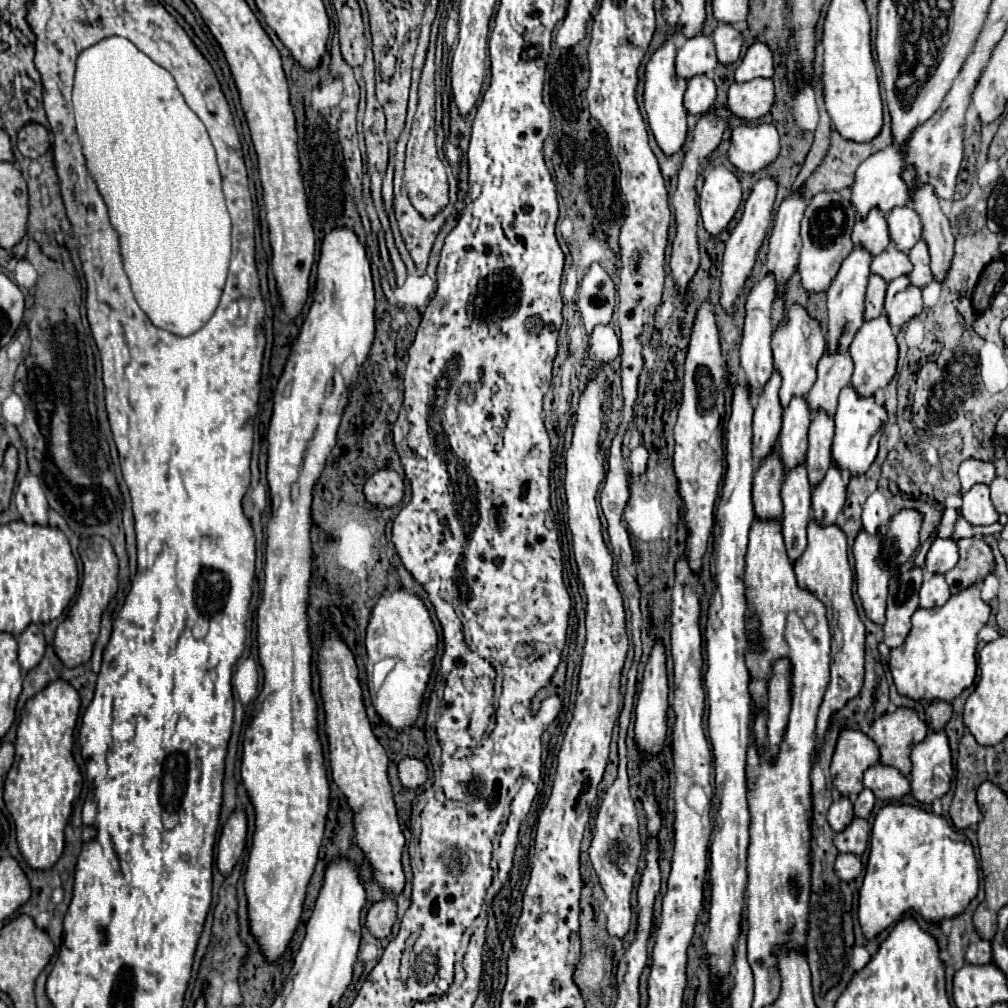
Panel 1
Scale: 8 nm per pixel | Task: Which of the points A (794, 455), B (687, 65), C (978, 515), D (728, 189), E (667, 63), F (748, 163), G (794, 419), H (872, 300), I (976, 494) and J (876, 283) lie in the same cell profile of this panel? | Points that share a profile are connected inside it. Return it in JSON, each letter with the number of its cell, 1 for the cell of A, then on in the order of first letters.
{"A":1,"B":2,"C":3,"D":4,"E":5,"F":6,"G":1,"H":7,"I":3,"J":7}

